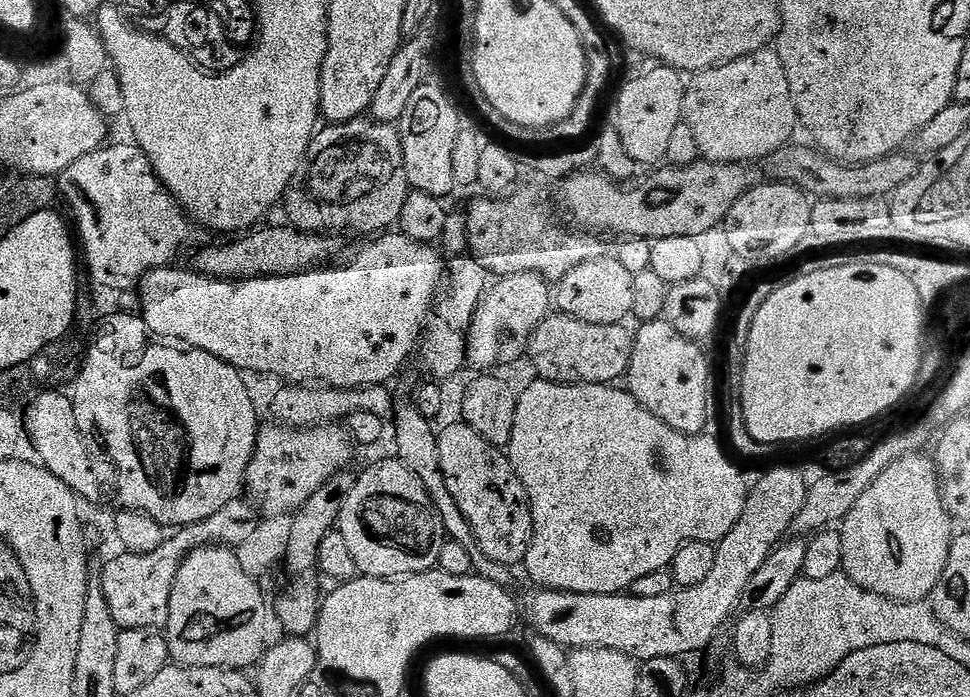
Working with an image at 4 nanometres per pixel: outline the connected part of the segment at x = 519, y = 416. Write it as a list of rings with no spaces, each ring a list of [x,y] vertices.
[[[537,378],[526,390],[516,397],[516,413],[514,414],[514,434],[510,438],[506,455],[514,466],[514,474],[522,482],[528,495],[528,505],[532,511],[532,544],[522,561],[522,568],[541,589],[554,592],[577,592],[578,594],[602,594],[614,596],[624,594],[631,589],[638,578],[646,578],[651,572],[663,572],[672,563],[678,550],[690,542],[706,542],[716,544],[742,518],[742,510],[746,506],[746,498],[750,491],[749,481],[744,481],[736,464],[724,453],[724,448],[709,434],[687,436],[654,418],[650,410],[646,410],[632,397],[631,392],[620,386],[611,384],[555,384],[553,380]]]

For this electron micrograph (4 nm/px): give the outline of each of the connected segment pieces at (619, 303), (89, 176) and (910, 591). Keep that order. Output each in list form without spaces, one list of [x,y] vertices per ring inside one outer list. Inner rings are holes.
[[[604,255],[594,262],[584,262],[563,276],[554,288],[554,304],[563,315],[595,324],[623,324],[632,316],[634,282],[630,270],[618,258]]]
[[[109,143],[96,152],[86,154],[86,158],[80,158],[58,177],[59,195],[68,203],[69,210],[76,212],[74,228],[78,233],[83,263],[84,260],[88,263],[88,272],[93,282],[100,288],[109,288],[113,294],[131,292],[148,272],[155,268],[169,267],[175,261],[172,259],[195,238],[197,232],[193,221],[188,219],[183,208],[156,177],[150,158],[146,158],[136,143],[127,143]]]
[[[928,454],[907,456],[898,462],[894,462],[894,466],[888,467],[874,481],[874,486],[870,486],[870,490],[866,490],[866,494],[862,494],[862,498],[858,498],[858,502],[854,502],[854,510],[850,510],[850,514],[843,520],[842,527],[839,529],[842,534],[842,562],[844,563],[842,571],[844,575],[849,576],[858,586],[862,586],[862,590],[873,592],[874,594],[882,594],[882,598],[890,598],[898,601],[900,604],[924,602],[931,597],[932,592],[942,578],[942,570],[946,570],[946,562],[950,558],[950,550],[954,539],[954,531],[952,532],[954,521],[940,493],[940,474],[936,471],[936,461],[931,455],[924,455]]]

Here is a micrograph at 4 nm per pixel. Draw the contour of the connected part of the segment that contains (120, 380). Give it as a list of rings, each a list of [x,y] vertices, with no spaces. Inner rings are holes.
[[[117,311],[115,315],[99,321],[96,328],[97,337],[87,345],[80,375],[76,377],[74,387],[70,392],[74,415],[78,420],[78,429],[81,430],[85,440],[93,445],[101,444],[105,454],[112,459],[112,464],[116,467],[117,472],[116,496],[120,499],[119,507],[121,509],[129,508],[135,512],[150,514],[150,518],[154,518],[158,523],[172,530],[185,528],[187,524],[194,522],[202,522],[206,518],[218,514],[218,510],[222,510],[222,506],[237,499],[246,488],[244,479],[248,473],[250,458],[254,454],[256,436],[262,427],[261,421],[256,421],[256,404],[252,401],[252,392],[248,389],[247,382],[244,381],[247,379],[239,368],[230,367],[226,362],[211,356],[209,352],[185,350],[180,346],[169,346],[167,343],[157,342],[150,335],[139,315],[121,311]]]

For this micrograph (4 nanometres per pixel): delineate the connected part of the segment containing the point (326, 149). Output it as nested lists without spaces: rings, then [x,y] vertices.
[[[361,118],[345,124],[328,124],[317,131],[307,154],[304,155],[300,171],[284,193],[282,209],[288,215],[287,223],[300,232],[341,234],[340,232],[348,231],[384,234],[391,229],[388,228],[391,224],[393,227],[399,221],[409,191],[399,131],[391,124]]]

